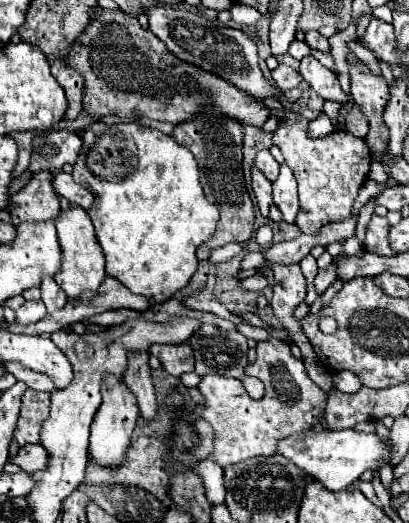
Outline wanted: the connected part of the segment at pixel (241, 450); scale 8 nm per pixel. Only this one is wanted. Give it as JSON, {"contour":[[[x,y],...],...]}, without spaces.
{"contour":[[[271,337],[265,343],[257,343],[257,359],[245,367],[245,375],[257,377],[265,383],[265,395],[261,399],[251,399],[243,383],[233,377],[205,375],[199,383],[205,403],[193,407],[193,417],[205,419],[213,427],[215,447],[211,457],[221,467],[229,467],[257,455],[277,455],[275,447],[279,445],[279,439],[299,431],[309,431],[323,417],[325,393],[309,379],[303,361],[293,357],[285,341]]]}

